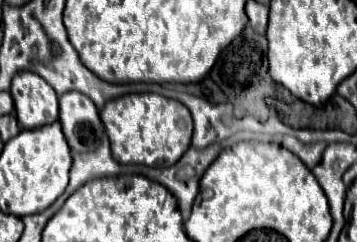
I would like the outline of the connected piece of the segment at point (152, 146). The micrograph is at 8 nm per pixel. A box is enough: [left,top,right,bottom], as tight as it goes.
[101,94,193,168]

